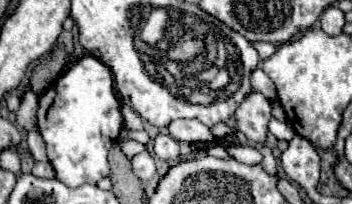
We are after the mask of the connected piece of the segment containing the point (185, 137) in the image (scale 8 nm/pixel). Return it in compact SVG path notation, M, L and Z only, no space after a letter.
M173 121L167 127L167 131L173 139L185 141L185 143L213 143L213 141L217 141L213 131L207 125L201 125L199 121Z

